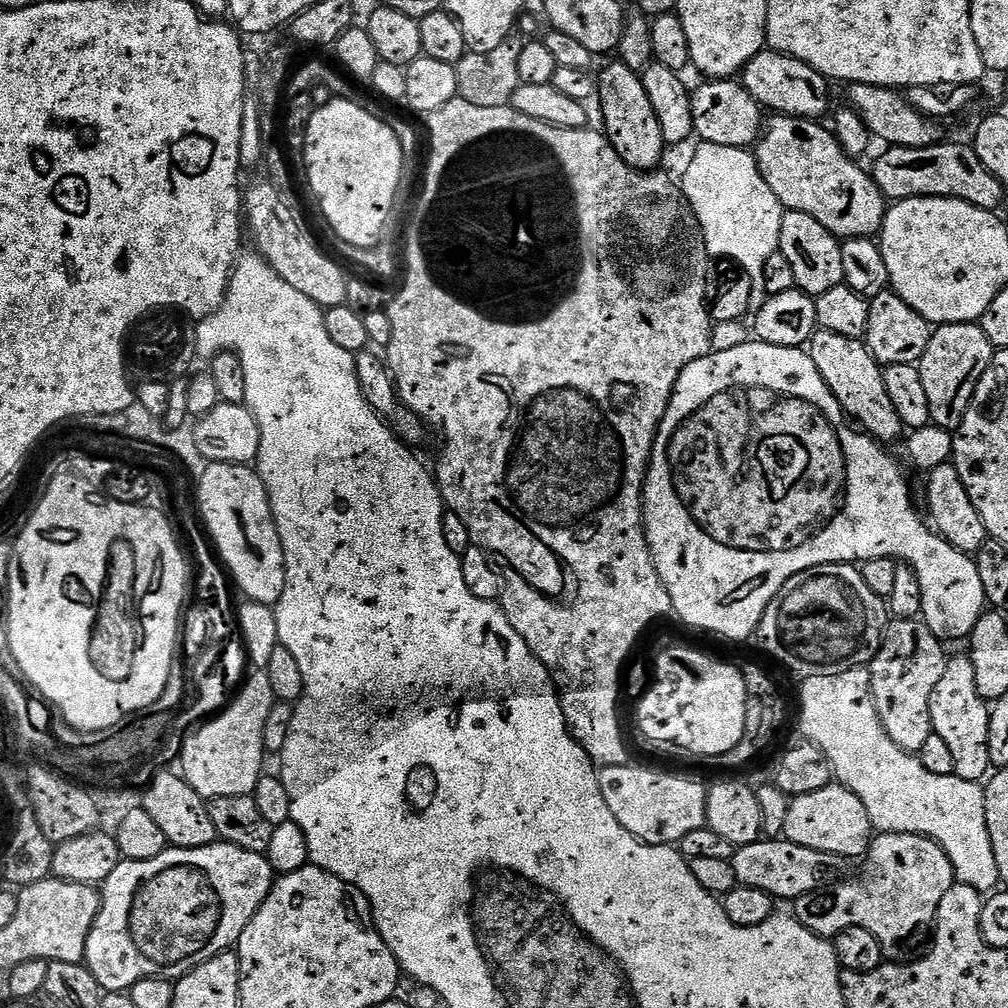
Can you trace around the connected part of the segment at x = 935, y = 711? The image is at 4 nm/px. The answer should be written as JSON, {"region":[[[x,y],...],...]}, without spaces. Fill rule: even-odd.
{"region":[[[971,655],[956,656],[953,660],[951,657],[945,663],[942,678],[938,678],[938,686],[934,686],[934,694],[930,698],[930,718],[933,733],[942,738],[950,749],[954,757],[954,773],[961,780],[980,782],[989,775],[988,735],[991,717],[989,701],[981,698],[974,682]]]}

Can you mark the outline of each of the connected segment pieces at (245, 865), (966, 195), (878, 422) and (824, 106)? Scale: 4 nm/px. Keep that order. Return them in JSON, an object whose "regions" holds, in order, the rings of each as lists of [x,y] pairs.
{"regions":[[[[223,842],[207,844],[201,848],[174,848],[170,846],[162,854],[158,854],[158,858],[150,858],[146,862],[121,859],[120,864],[114,870],[114,874],[110,874],[110,878],[106,878],[102,885],[100,909],[96,915],[94,926],[88,935],[86,950],[84,951],[88,969],[94,974],[94,978],[99,982],[105,993],[127,993],[135,984],[143,980],[170,980],[173,982],[181,980],[192,968],[196,968],[202,962],[214,958],[220,952],[235,949],[239,945],[242,930],[246,930],[246,926],[252,921],[264,899],[272,893],[273,883],[274,873],[265,853],[242,850],[238,846]]],[[[937,142],[921,148],[889,147],[885,156],[878,157],[876,165],[870,168],[870,175],[880,187],[885,201],[937,196],[965,200],[987,212],[996,212],[1004,200],[1005,185],[1000,184],[998,178],[986,170],[986,166],[982,166],[975,147],[944,143]]],[[[817,330],[812,333],[806,351],[814,366],[818,366],[818,374],[822,374],[826,386],[830,386],[834,398],[842,406],[844,415],[855,421],[867,435],[881,442],[905,435],[906,429],[898,418],[898,410],[894,410],[890,394],[886,394],[884,368],[872,356],[863,339]]],[[[771,50],[759,52],[757,56],[750,58],[750,62],[744,67],[742,83],[744,89],[760,103],[761,109],[773,108],[771,111],[781,116],[797,116],[803,120],[814,121],[824,118],[820,116],[829,115],[830,81],[818,74],[818,70],[806,66],[806,62],[793,56]]]]}

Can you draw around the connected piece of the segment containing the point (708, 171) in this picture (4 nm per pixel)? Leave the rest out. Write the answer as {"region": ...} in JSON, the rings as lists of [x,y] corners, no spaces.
{"region":[[[697,143],[692,161],[684,168],[682,187],[700,223],[709,257],[725,256],[753,282],[763,281],[766,258],[778,251],[782,218],[786,211],[766,186],[755,155],[749,149]]]}

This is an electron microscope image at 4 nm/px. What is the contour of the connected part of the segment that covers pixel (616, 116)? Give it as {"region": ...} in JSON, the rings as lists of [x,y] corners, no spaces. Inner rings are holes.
{"region":[[[619,62],[606,65],[598,72],[599,100],[600,116],[604,119],[602,131],[607,136],[610,146],[618,150],[622,162],[639,172],[659,169],[666,145],[662,138],[662,126],[658,126],[658,118],[654,109],[650,107],[650,98],[646,95],[646,86],[642,86],[640,73]]]}

